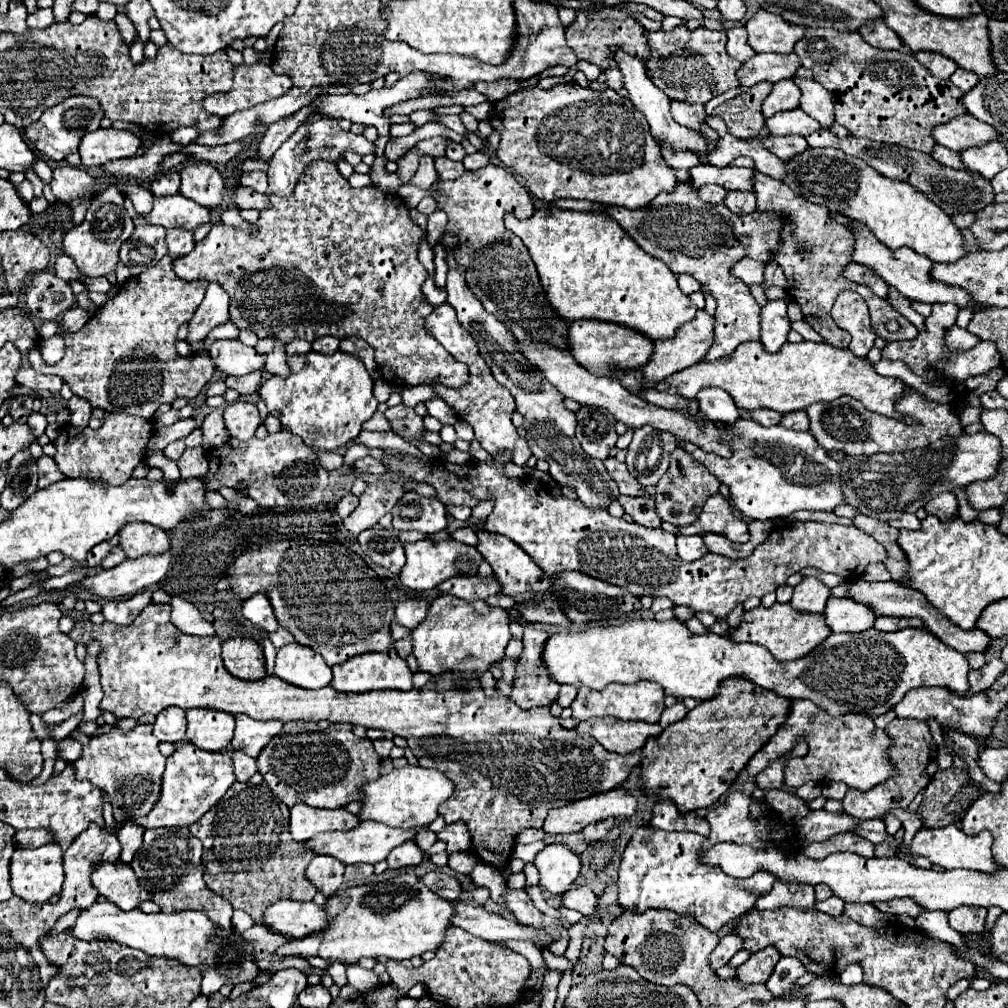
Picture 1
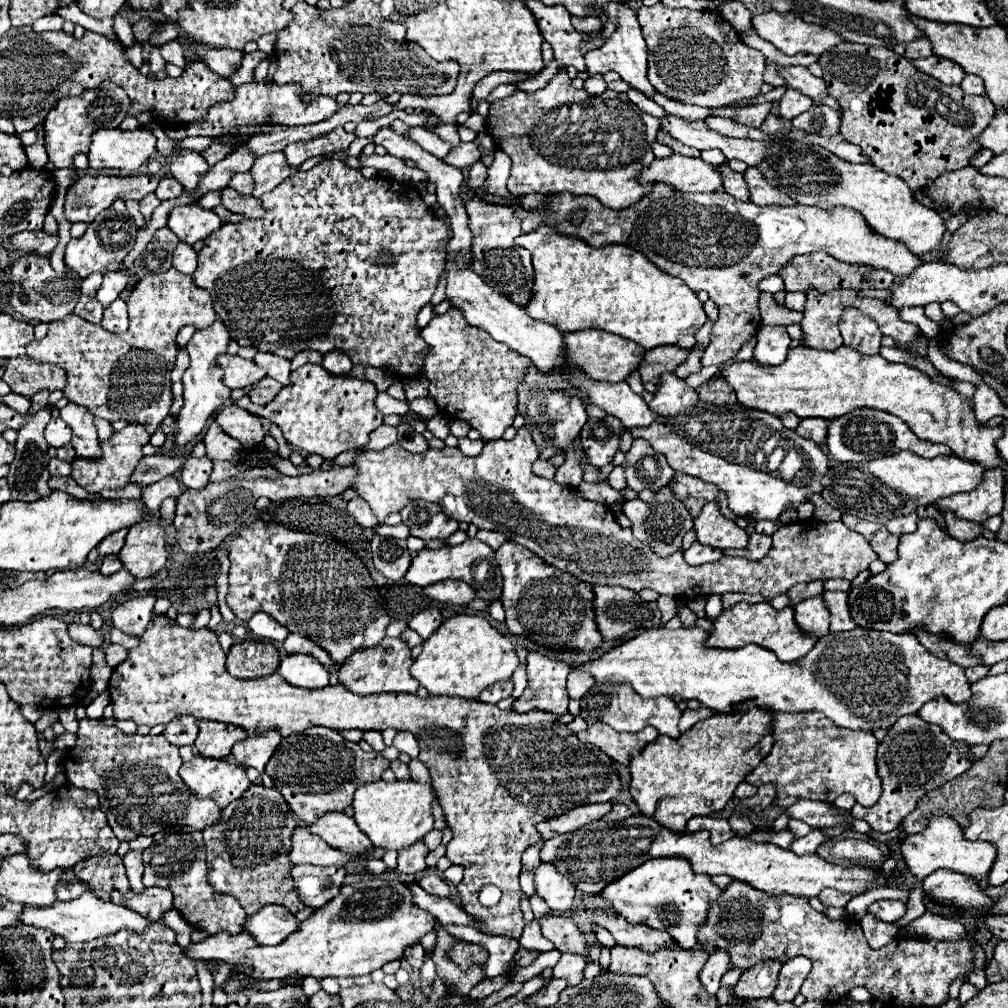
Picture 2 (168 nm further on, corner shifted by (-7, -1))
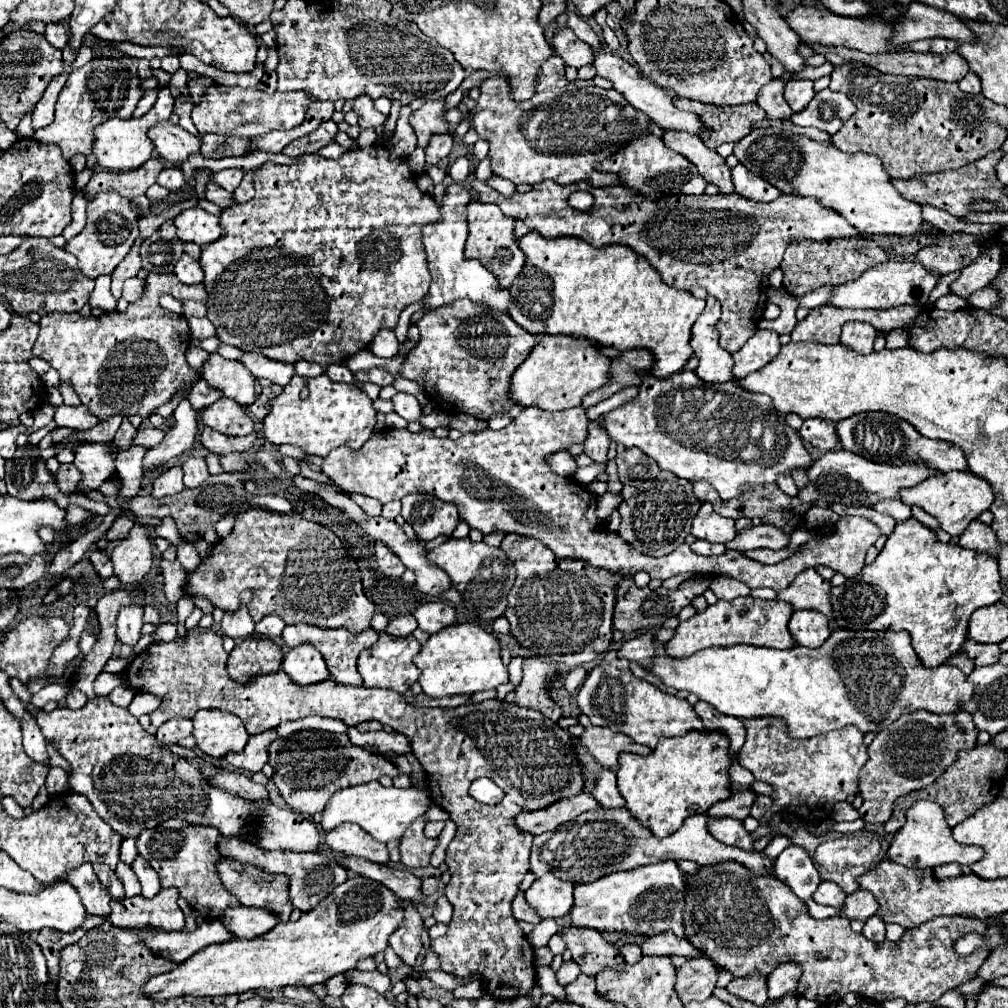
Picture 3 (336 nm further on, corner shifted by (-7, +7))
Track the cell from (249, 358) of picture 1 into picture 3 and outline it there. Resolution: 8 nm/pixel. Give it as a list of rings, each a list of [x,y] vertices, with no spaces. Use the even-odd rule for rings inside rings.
[[[209,354],[203,378],[209,382],[211,388],[219,388],[223,396],[237,400],[241,406],[249,406],[255,402],[255,376],[239,362],[239,360],[227,360],[223,356]]]

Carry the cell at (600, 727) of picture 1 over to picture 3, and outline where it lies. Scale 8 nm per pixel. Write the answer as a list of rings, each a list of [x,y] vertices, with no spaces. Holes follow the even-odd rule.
[[[589,726],[585,728],[585,734],[581,736],[581,744],[589,748],[589,752],[595,756],[595,760],[607,768],[617,766],[619,752],[635,752],[635,754],[649,754],[651,748],[637,744],[625,734],[613,732],[607,726]]]

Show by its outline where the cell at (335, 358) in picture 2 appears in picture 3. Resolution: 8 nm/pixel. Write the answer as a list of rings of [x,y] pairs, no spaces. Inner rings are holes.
[[[331,364],[327,366],[325,374],[333,380],[333,382],[347,382],[347,384],[353,384],[353,372],[345,366],[345,364]]]

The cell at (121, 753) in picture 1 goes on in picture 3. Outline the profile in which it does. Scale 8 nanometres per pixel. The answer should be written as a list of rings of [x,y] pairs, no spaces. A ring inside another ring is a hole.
[[[107,696],[89,700],[81,710],[55,708],[49,714],[41,710],[35,718],[45,740],[55,742],[59,754],[71,764],[69,788],[85,794],[95,812],[123,838],[139,836],[145,828],[169,818],[213,826],[223,836],[239,836],[253,816],[263,816],[263,828],[257,830],[263,850],[317,852],[321,846],[317,826],[303,814],[271,802],[253,804],[221,788],[211,788],[187,758],[159,746],[157,738],[143,730],[135,716],[113,706]]]

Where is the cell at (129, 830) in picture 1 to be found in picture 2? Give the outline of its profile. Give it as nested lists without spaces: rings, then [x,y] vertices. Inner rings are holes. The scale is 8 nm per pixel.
[[[129,850],[127,856],[123,858],[125,862],[125,868],[127,868],[127,878],[129,878],[129,884],[131,884],[131,890],[141,894],[143,892],[143,884],[141,884],[141,878],[143,878],[143,860],[141,860],[141,850]]]

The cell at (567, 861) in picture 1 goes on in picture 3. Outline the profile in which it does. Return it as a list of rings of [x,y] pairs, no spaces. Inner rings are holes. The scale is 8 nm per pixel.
[[[547,872],[525,890],[525,898],[541,918],[563,918],[573,908],[573,884]]]

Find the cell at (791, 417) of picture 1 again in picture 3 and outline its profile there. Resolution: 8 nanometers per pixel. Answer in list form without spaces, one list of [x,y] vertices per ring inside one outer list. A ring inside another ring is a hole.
[[[807,418],[803,420],[803,426],[799,430],[799,436],[807,440],[809,444],[821,448],[823,452],[833,450],[837,444],[835,436],[835,424],[831,420],[819,420],[819,418]]]

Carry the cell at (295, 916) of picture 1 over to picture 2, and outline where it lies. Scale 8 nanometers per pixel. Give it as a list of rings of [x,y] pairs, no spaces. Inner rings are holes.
[[[273,904],[247,916],[243,922],[243,932],[249,932],[249,936],[261,946],[277,946],[293,934],[297,926],[299,922],[291,912],[287,912],[287,908]]]

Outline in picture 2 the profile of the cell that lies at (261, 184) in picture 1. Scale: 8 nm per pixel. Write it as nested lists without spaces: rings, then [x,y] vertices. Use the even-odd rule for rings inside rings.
[[[249,172],[245,174],[235,174],[231,180],[229,180],[229,188],[237,190],[239,194],[251,194],[253,192],[253,178]]]

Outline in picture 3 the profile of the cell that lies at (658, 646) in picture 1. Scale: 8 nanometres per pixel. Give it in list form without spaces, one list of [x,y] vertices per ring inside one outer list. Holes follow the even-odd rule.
[[[835,628],[831,632],[831,636],[823,642],[823,646],[819,648],[803,648],[803,646],[795,646],[791,650],[769,650],[769,648],[759,648],[759,646],[749,646],[749,644],[735,644],[735,646],[729,646],[729,648],[703,648],[699,652],[695,652],[693,656],[687,656],[687,658],[673,658],[673,656],[667,656],[665,652],[665,642],[657,640],[653,632],[645,632],[645,634],[639,634],[627,642],[623,642],[623,646],[617,650],[617,656],[621,658],[627,658],[629,662],[639,662],[643,670],[655,674],[667,688],[675,688],[675,690],[687,690],[687,692],[693,692],[699,696],[699,700],[705,700],[709,704],[713,704],[719,712],[723,714],[729,714],[729,716],[735,716],[735,718],[759,718],[759,716],[779,716],[785,720],[787,728],[789,728],[789,734],[793,738],[811,738],[811,736],[817,736],[817,734],[823,734],[823,732],[829,732],[829,730],[837,730],[837,728],[843,728],[847,724],[855,724],[857,728],[861,728],[861,732],[879,732],[883,730],[887,724],[893,722],[893,708],[897,706],[901,712],[915,712],[915,710],[927,710],[927,712],[933,712],[933,714],[955,714],[959,712],[959,704],[967,702],[973,694],[973,684],[967,684],[967,676],[951,666],[951,664],[941,664],[937,668],[925,668],[919,660],[919,656],[915,654],[913,646],[911,646],[911,634],[907,634],[905,630],[901,632],[889,632],[889,630],[879,630],[879,632],[873,632],[873,630],[847,630],[847,628]]]

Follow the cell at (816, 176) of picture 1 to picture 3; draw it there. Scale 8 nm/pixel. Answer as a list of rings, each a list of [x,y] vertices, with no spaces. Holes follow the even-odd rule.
[[[771,128],[751,130],[735,144],[733,152],[753,174],[777,186],[783,194],[811,196],[823,206],[841,212],[859,234],[893,234],[915,236],[923,228],[921,204],[903,198],[887,176],[883,162],[873,154],[847,154],[831,142],[815,142],[807,136],[791,132],[775,132]]]

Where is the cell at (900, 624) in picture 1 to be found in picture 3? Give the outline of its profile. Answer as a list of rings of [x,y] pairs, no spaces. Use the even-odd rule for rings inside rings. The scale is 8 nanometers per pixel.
[[[973,640],[965,642],[965,652],[975,666],[995,664],[999,660],[999,654],[1001,654],[997,644],[981,644],[981,642],[973,642]]]

